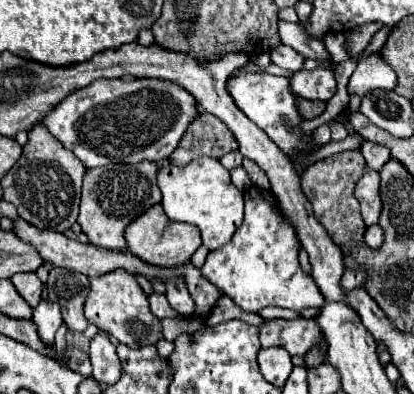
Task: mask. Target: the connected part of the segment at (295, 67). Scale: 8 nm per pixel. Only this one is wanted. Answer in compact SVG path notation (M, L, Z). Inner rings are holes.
M281 45L281 47L275 47L275 49L271 51L271 61L273 61L275 65L279 65L281 69L287 69L287 71L295 73L295 71L301 71L301 69L303 69L305 57L303 57L301 53L297 53L295 49Z

